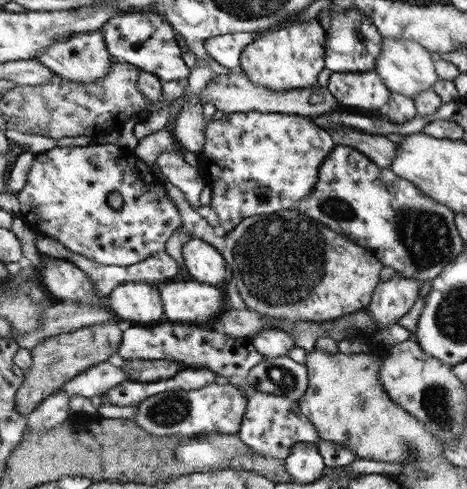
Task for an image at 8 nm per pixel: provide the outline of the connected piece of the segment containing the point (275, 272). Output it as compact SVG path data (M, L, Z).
M162 170L157 178L167 187L167 193L172 196L180 213L184 214L183 227L191 231L195 238L208 241L222 254L231 268L233 283L236 284L246 309L285 320L311 321L333 320L357 310L367 309L375 323L381 327L398 323L421 296L421 282L416 279L396 273L390 280L379 281L379 275L385 269L385 265L377 259L375 253L361 249L353 240L340 232L333 231L332 228L321 225L316 219L311 219L298 209L279 210L274 214L248 217L224 236L219 237L213 232L214 227L191 207L183 191L169 182Z

